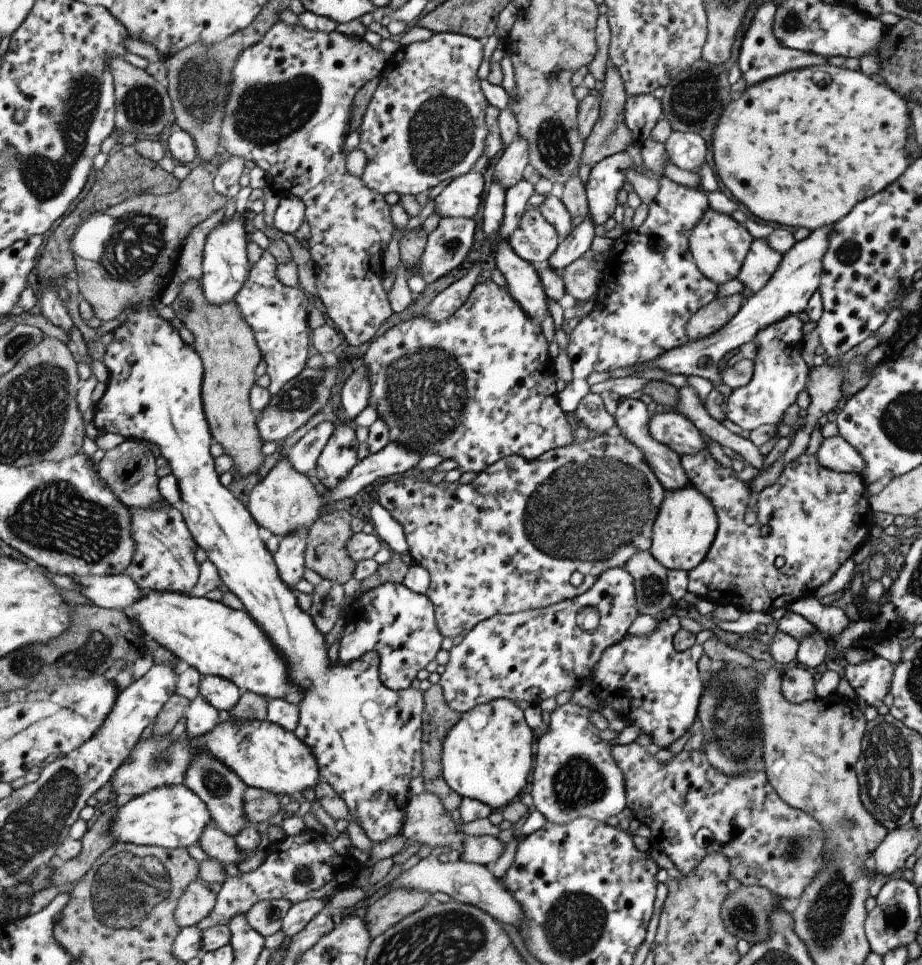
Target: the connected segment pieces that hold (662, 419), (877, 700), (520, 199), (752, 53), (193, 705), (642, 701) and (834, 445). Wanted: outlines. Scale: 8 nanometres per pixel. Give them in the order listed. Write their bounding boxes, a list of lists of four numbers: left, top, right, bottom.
[[648,408,706,456],[839,656,893,709],[497,179,535,240],[737,1,828,88],[186,695,220,737],[588,615,704,749],[815,434,864,476]]

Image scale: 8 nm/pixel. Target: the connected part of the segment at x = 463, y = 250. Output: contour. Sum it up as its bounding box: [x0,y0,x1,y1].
[420,217,477,284]

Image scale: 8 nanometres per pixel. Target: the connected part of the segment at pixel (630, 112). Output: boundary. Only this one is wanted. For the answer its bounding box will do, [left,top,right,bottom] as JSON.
[622,95,661,144]

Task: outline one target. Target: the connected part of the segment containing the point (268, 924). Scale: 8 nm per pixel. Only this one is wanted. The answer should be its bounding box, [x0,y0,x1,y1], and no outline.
[246,900,294,938]

